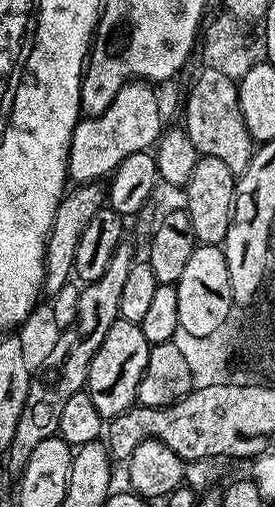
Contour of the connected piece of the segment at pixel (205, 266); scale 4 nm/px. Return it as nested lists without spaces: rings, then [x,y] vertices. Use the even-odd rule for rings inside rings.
[[[195,244],[177,287],[178,327],[188,331],[189,335],[209,335],[219,330],[225,321],[231,320],[230,309],[235,308],[235,303],[232,299],[232,283],[228,283],[228,263],[221,245]]]

